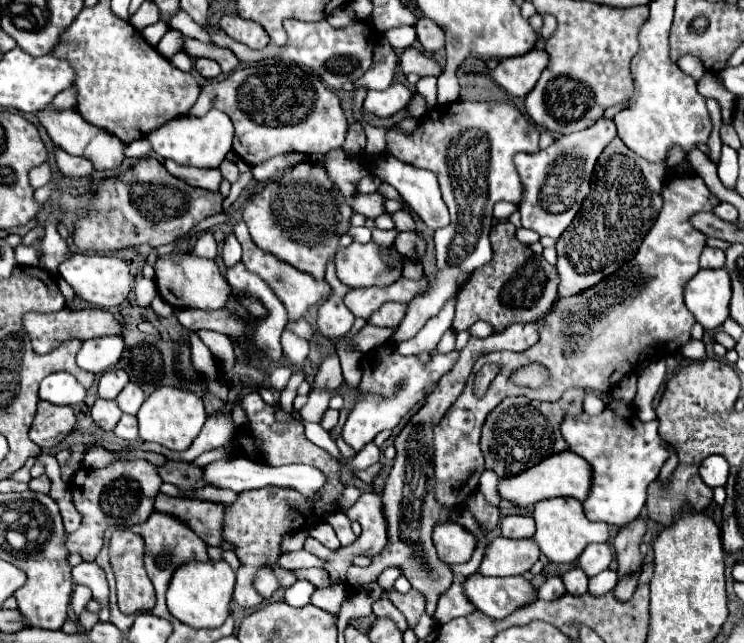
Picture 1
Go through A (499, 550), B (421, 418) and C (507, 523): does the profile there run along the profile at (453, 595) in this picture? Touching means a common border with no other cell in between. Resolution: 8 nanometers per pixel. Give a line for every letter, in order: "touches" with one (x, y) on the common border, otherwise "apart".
A: apart
B: touches (439, 598)
C: apart

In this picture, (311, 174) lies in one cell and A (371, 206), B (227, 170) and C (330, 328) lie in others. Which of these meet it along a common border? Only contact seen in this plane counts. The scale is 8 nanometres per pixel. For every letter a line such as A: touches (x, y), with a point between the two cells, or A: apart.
A: touches (351, 207)
B: apart
C: touches (325, 267)

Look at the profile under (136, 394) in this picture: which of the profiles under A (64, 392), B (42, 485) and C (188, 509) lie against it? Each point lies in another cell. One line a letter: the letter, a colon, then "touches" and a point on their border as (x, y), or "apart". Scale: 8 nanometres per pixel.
A: apart
B: apart
C: apart

